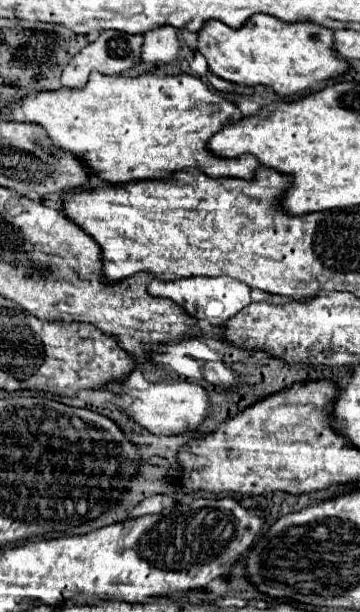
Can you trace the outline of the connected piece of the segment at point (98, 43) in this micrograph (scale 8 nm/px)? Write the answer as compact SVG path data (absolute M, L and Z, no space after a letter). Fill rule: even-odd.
M101 32L99 38L93 42L93 44L87 44L77 56L73 56L73 60L63 68L63 74L61 74L61 84L67 86L67 88L77 88L77 86L83 86L89 72L97 70L105 76L117 76L125 70L129 70L133 64L139 62L141 58L141 44L143 44L143 38L141 36L129 36L125 32Z

